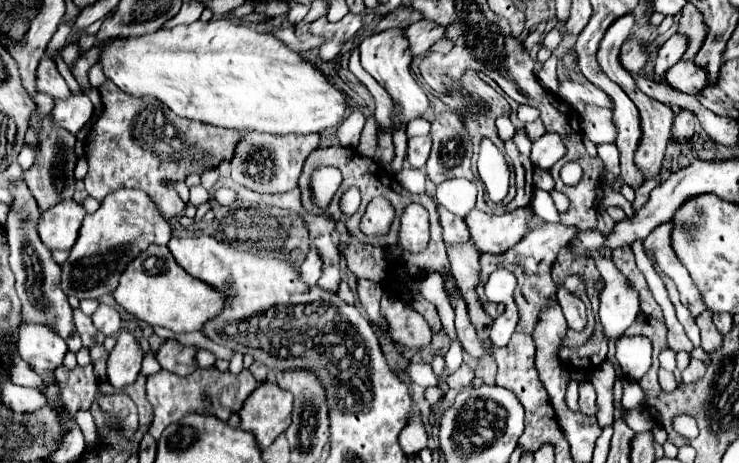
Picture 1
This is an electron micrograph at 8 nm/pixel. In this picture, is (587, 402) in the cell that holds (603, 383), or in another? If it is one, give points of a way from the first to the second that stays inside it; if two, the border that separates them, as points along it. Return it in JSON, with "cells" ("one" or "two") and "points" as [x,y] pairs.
{"cells":"two","points":[[590,381],[593,384],[593,387],[595,388],[597,394],[596,404],[598,407],[598,411],[596,413],[596,416]]}

